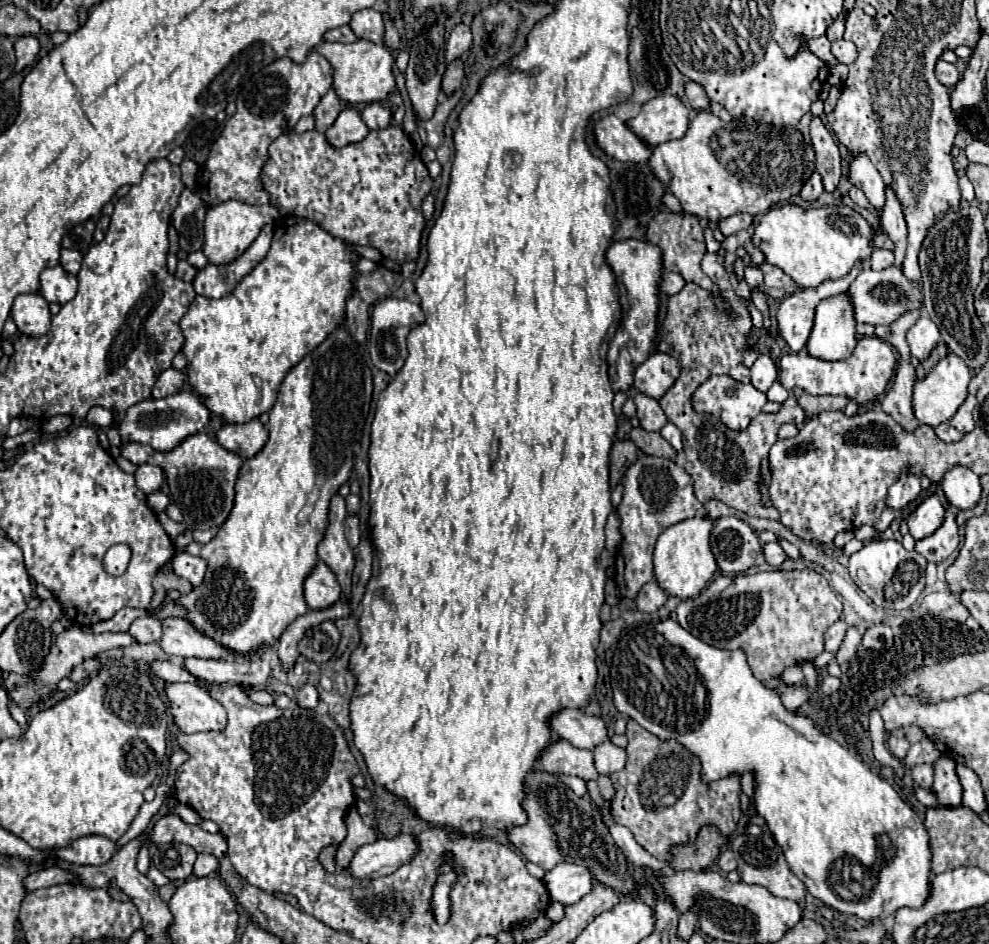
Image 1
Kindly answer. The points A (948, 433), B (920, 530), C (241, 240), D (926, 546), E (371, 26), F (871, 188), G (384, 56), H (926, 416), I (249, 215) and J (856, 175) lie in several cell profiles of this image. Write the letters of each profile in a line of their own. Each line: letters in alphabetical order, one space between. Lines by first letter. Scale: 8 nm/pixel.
A
B
C I
D
E
F J
G
H

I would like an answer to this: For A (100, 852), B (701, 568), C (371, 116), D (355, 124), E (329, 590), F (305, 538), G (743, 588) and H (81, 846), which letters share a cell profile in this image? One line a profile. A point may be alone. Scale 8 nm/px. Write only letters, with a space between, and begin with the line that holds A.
A H
B
C
D
E
F
G

